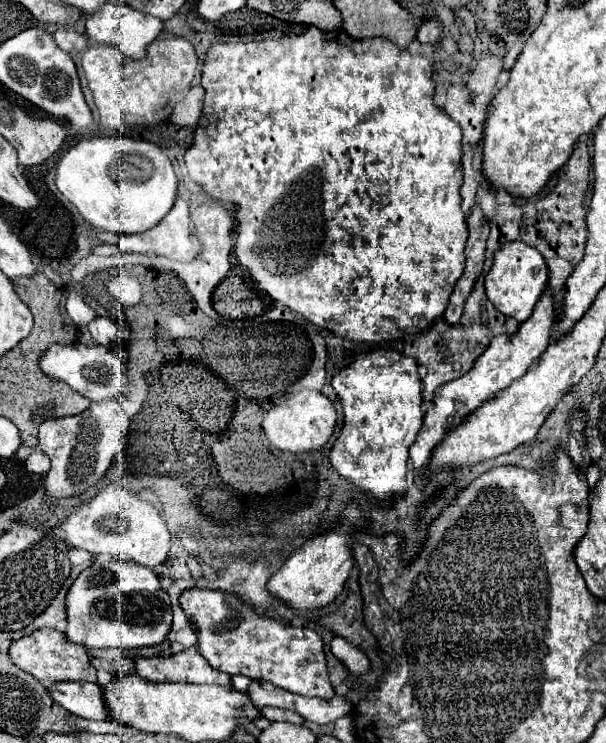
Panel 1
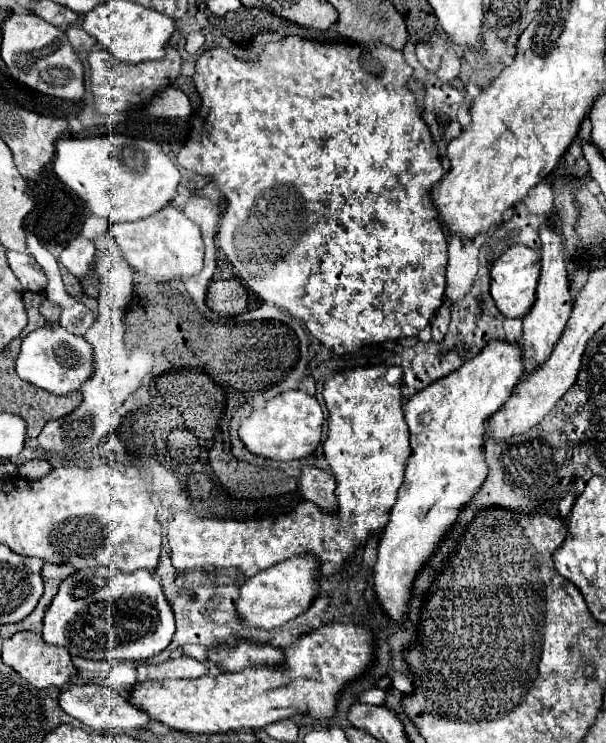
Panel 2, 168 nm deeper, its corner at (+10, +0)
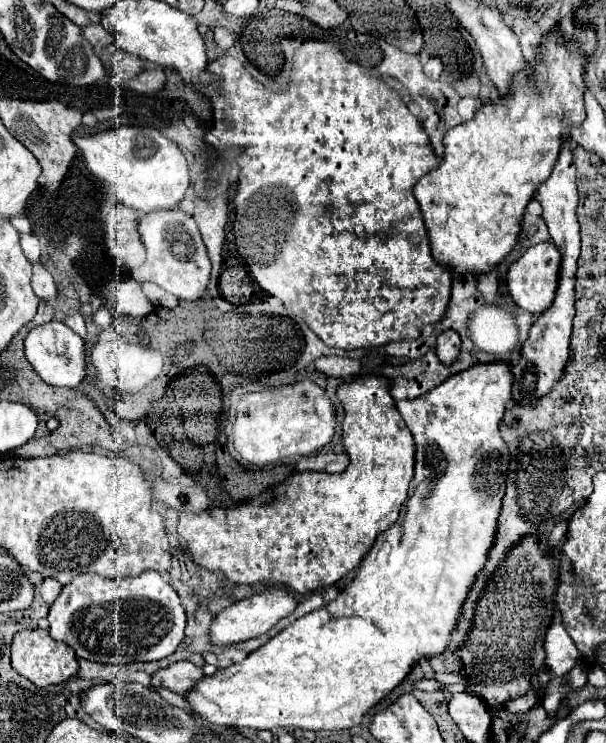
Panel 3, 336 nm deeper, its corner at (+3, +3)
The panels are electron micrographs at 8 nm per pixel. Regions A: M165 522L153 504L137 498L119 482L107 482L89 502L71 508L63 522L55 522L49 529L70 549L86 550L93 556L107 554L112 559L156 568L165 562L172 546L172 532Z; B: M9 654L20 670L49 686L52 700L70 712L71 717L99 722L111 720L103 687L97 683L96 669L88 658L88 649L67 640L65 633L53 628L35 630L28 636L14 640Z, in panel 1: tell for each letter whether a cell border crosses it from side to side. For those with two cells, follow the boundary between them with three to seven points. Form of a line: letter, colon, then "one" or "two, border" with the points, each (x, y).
A: one
B: two, border (96, 683), (86, 680), (63, 680), (56, 681), (49, 686)

